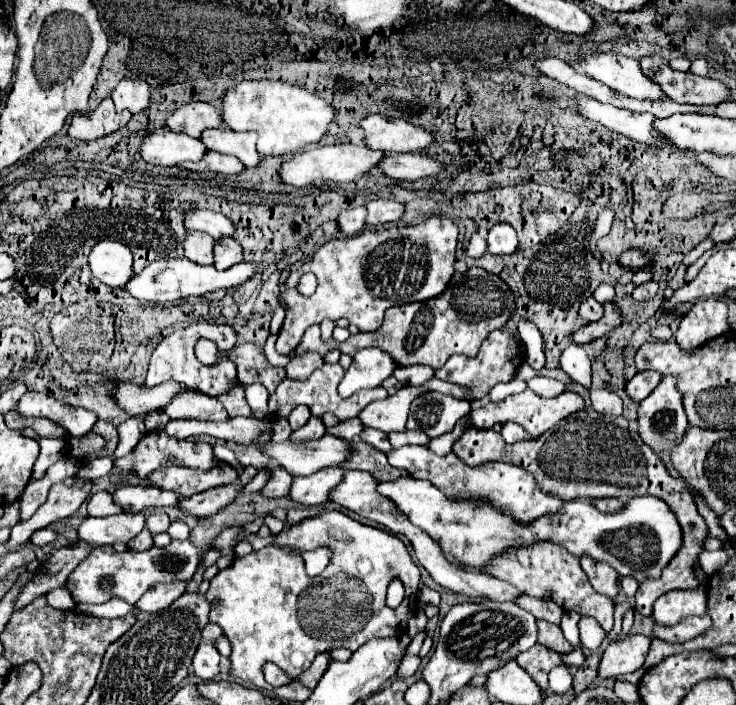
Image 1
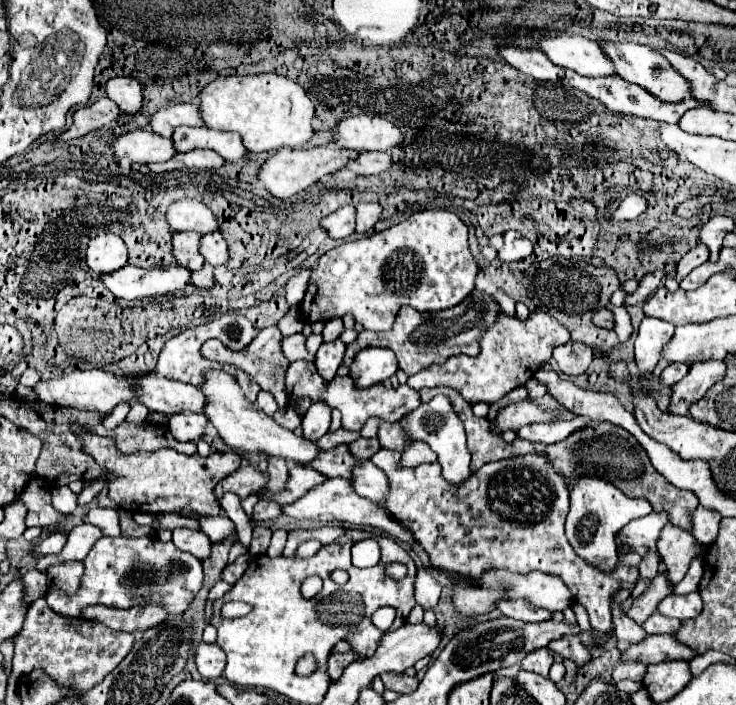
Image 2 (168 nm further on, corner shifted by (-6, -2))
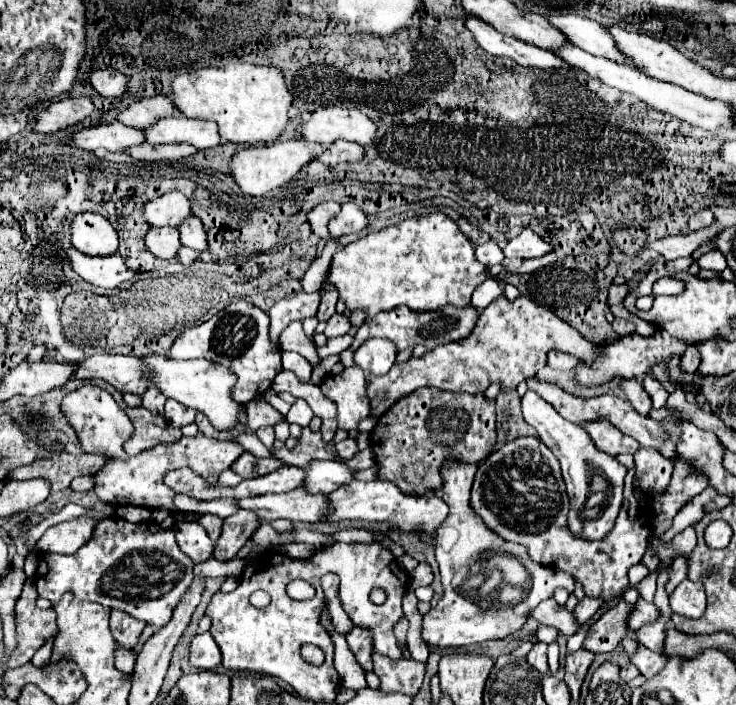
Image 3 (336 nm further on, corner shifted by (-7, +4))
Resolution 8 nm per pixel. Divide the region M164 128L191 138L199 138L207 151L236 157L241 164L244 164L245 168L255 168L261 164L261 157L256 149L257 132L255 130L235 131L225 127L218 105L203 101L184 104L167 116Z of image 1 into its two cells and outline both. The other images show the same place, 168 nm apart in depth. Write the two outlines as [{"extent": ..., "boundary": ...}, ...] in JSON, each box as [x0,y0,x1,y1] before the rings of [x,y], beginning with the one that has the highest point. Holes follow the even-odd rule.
[{"extent":[164,101,225,138],"boundary":[[[192,101],[172,111],[167,116],[164,128],[191,138],[199,138],[208,129],[225,127],[218,105],[203,101]]]},{"extent":[199,127,261,168],"boundary":[[[227,127],[208,129],[201,132],[199,139],[207,151],[236,157],[245,168],[255,168],[261,164],[255,130],[235,131]]]}]

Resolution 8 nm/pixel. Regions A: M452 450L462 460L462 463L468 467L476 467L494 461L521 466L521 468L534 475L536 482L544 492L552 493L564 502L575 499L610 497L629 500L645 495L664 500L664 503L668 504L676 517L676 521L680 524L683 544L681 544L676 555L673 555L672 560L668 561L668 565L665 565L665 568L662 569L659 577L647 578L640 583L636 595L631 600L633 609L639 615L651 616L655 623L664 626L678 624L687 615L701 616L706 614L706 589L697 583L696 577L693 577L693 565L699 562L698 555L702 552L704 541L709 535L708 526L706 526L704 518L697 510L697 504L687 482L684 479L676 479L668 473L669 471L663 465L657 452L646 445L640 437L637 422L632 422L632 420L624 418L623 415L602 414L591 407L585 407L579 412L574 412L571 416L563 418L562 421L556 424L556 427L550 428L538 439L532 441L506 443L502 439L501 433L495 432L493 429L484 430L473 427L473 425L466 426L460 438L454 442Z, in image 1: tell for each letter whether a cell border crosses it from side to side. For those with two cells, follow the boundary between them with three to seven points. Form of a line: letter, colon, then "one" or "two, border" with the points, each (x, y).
A: two, border (699, 586), (667, 591), (652, 605), (651, 615)

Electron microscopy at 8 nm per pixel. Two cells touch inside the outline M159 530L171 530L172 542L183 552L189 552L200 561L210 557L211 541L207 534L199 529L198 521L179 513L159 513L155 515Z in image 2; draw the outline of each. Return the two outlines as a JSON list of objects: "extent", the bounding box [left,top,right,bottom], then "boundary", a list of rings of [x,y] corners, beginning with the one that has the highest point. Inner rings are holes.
[{"extent":[155,513,199,530],"boundary":[[[159,513],[155,515],[155,519],[158,520],[159,530],[174,530],[178,527],[186,527],[190,529],[199,529],[198,521],[190,516],[182,516],[179,513]]]},{"extent":[171,527,211,561],"boundary":[[[178,527],[171,531],[172,542],[183,552],[189,552],[200,561],[210,557],[211,541],[200,529]]]}]

